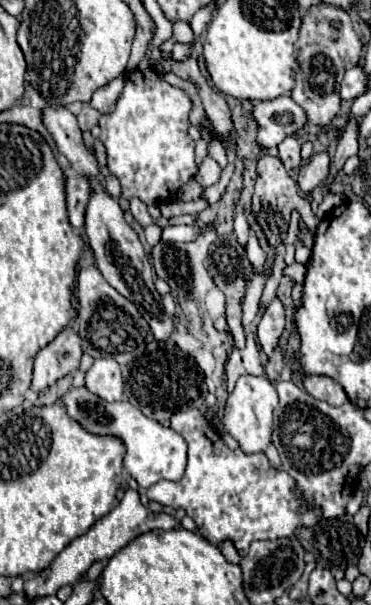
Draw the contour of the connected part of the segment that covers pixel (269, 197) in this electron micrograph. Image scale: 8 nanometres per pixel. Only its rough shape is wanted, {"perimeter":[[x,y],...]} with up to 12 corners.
{"perimeter":[[277,156],[257,162],[253,212],[271,246],[293,210],[317,216]]}

